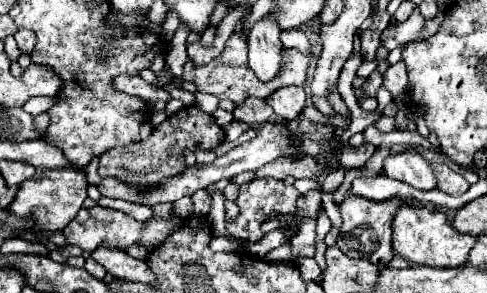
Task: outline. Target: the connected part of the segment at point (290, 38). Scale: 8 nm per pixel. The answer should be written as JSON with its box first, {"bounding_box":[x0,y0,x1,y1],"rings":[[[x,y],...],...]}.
{"bounding_box":[282,30,310,52],"rings":[[[290,30],[290,32],[282,32],[282,44],[286,48],[294,48],[298,52],[310,52],[310,42],[308,36],[300,30]]]}

